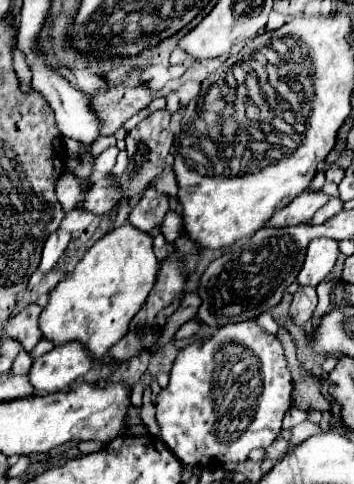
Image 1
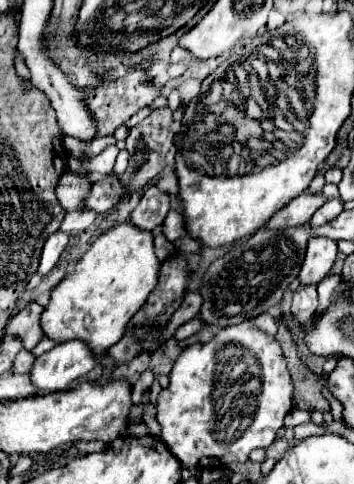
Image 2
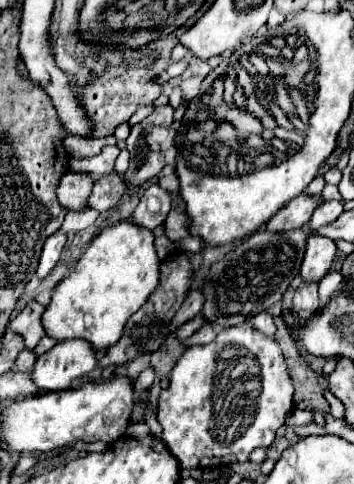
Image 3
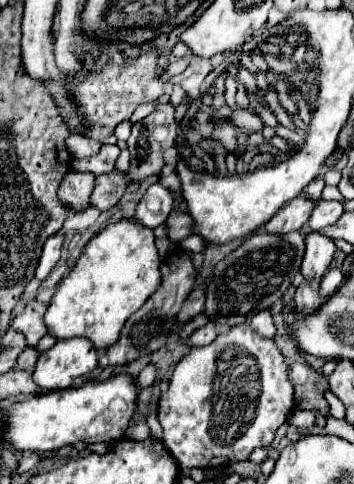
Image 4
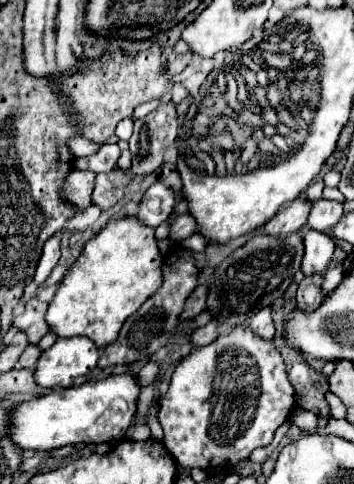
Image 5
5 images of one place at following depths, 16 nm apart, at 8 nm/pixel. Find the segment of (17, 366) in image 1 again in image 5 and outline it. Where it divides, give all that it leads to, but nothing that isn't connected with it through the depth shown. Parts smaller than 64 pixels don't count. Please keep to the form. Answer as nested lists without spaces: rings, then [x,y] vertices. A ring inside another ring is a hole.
[[[30,344],[30,346],[22,352],[18,366],[20,366],[20,368],[36,368],[40,354],[42,354],[40,346],[38,346],[38,344]]]

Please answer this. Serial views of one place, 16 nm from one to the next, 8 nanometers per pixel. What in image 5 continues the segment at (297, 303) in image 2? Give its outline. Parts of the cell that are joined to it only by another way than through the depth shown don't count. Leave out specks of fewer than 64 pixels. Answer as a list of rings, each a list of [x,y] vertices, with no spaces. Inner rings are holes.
[[[312,274],[312,276],[306,276],[300,286],[298,286],[298,292],[296,292],[296,304],[298,308],[302,310],[314,310],[320,306],[322,302],[322,282],[324,282],[324,276],[322,274]]]

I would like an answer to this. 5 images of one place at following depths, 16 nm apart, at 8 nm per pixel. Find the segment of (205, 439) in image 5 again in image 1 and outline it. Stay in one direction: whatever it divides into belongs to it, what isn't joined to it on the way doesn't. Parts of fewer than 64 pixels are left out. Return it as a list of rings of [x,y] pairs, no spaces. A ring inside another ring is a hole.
[[[252,320],[248,322],[240,322],[240,324],[230,324],[230,326],[222,326],[218,332],[214,332],[214,336],[208,342],[194,342],[190,346],[184,346],[170,370],[170,384],[158,394],[156,398],[156,420],[160,424],[160,438],[166,442],[166,446],[170,448],[170,452],[182,462],[182,466],[188,468],[214,468],[214,466],[224,466],[230,462],[246,462],[250,450],[254,448],[268,448],[280,428],[282,428],[282,420],[284,414],[292,408],[292,378],[290,378],[290,370],[286,366],[286,358],[284,358],[284,350],[280,346],[280,342],[276,340],[276,336],[266,334],[264,330],[260,330]]]

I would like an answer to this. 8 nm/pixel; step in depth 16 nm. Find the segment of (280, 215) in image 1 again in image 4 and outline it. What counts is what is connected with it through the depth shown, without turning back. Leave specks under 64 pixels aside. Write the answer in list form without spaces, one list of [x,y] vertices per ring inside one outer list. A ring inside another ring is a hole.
[[[300,194],[288,206],[278,210],[278,214],[264,226],[264,232],[278,234],[278,236],[284,236],[288,232],[296,232],[308,222],[312,208],[314,208],[314,200]]]

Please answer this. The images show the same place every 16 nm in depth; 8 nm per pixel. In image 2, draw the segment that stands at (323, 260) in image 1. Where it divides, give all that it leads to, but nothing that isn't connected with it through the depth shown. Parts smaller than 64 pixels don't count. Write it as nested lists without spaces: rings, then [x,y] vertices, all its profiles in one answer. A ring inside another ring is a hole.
[[[312,238],[306,248],[306,258],[302,262],[300,280],[302,284],[318,284],[330,270],[336,260],[338,246],[330,238]]]

